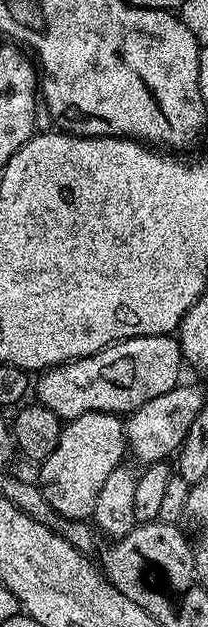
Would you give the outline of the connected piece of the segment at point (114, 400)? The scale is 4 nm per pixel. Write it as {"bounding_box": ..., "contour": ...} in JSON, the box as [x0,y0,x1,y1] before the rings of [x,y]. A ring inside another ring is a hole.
{"bounding_box":[35,335,183,422],"contour":[[[172,335],[132,336],[130,340],[119,340],[115,344],[108,344],[106,348],[90,356],[44,369],[39,376],[41,381],[38,384],[36,381],[35,396],[37,392],[36,399],[39,403],[47,406],[65,422],[88,412],[128,414],[139,406],[151,402],[151,398],[159,398],[159,394],[167,394],[167,390],[178,387],[183,380],[181,368],[183,369],[181,346]]]}

